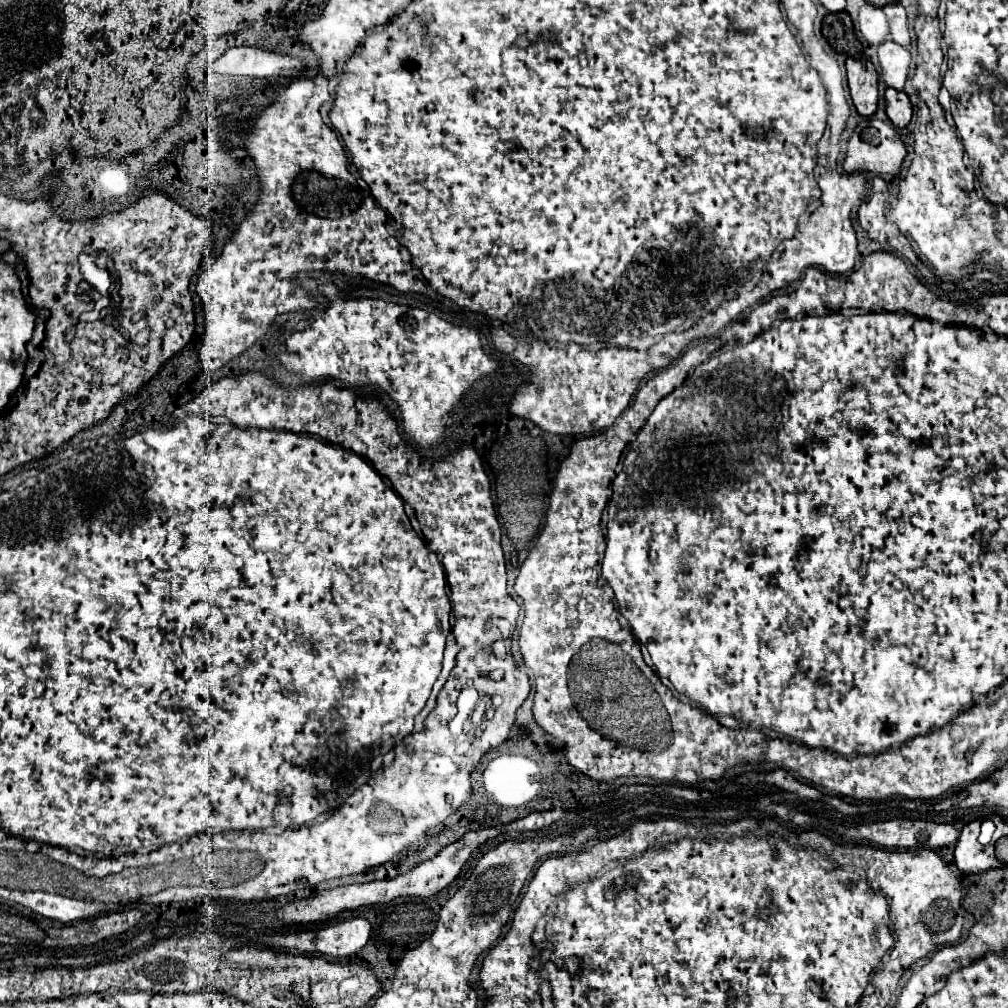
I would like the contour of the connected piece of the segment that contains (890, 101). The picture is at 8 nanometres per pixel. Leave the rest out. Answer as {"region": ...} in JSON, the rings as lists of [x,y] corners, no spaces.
{"region":[[[894,88],[886,90],[886,114],[896,128],[906,128],[912,118],[912,104],[906,92],[898,92]]]}

